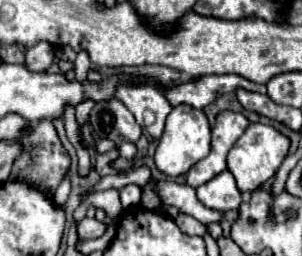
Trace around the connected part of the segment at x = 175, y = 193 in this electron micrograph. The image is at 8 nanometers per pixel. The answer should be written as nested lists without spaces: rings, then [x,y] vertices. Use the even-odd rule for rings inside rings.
[[[158,182],[158,192],[160,192],[166,206],[178,208],[180,212],[194,216],[196,220],[200,220],[206,226],[212,224],[212,222],[224,220],[224,212],[206,208],[196,198],[196,190],[192,186],[182,186],[182,184],[176,184],[176,182]]]

